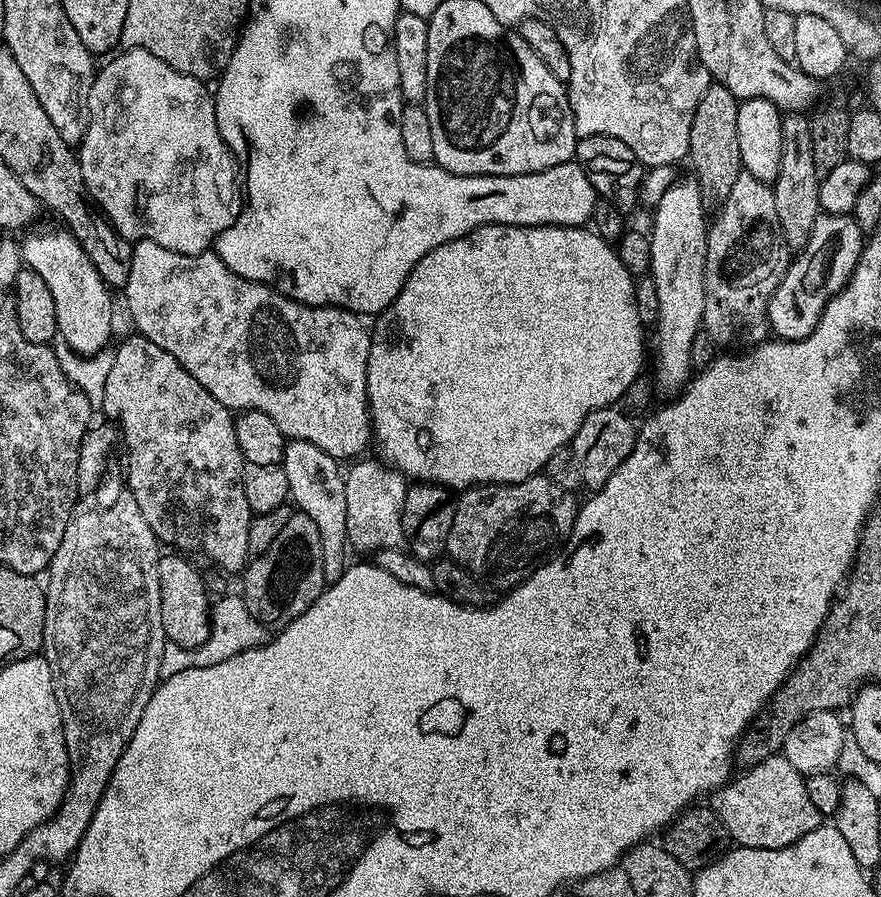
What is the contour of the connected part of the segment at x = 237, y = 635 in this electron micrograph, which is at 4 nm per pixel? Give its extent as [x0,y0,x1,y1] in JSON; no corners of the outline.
[161,595,266,678]

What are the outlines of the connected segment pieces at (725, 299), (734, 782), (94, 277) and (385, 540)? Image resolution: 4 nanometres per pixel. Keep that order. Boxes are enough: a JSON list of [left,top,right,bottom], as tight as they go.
[[703,174,790,346],[711,754,822,850],[20,230,112,356],[343,459,410,554]]

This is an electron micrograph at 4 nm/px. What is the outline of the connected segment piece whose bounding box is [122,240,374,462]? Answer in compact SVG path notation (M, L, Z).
M138 240L132 244L130 278L122 290L122 296L128 303L129 314L132 315L132 324L136 327L133 329L150 342L154 342L154 346L162 346L166 354L174 354L174 358L178 358L178 362L182 362L182 366L190 374L194 374L194 378L198 378L198 382L202 382L202 386L206 386L206 390L210 390L210 394L218 398L222 406L226 406L229 410L253 408L262 414L270 414L270 418L278 422L285 438L314 442L318 450L326 450L326 454L333 456L337 462L345 462L344 460L348 459L351 461L359 457L363 453L360 451L367 444L369 447L373 443L372 422L368 414L368 391L366 390L366 366L372 337L369 325L364 325L367 323L357 313L348 312L344 308L312 308L309 304L299 304L297 300L291 300L290 297L282 295L270 284L243 280L238 274L234 274L234 270L230 270L230 266L226 266L226 262L222 262L222 258L216 255L215 251L209 250L199 252L197 256L187 256L178 254L174 250L166 250L166 246L158 246L158 242L149 240Z

